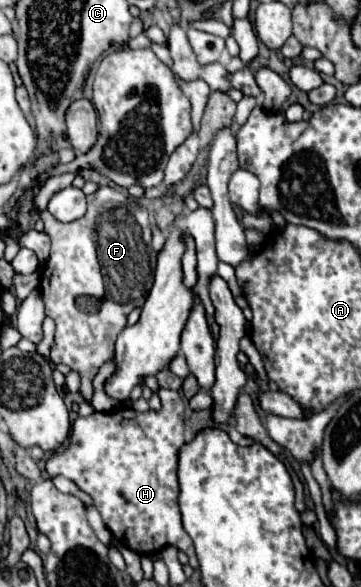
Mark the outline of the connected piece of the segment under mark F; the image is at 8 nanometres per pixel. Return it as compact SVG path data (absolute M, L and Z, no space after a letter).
M104 186L98 192L88 196L88 210L82 218L74 222L58 222L48 210L40 212L44 222L44 232L52 240L50 258L44 266L40 290L46 304L46 316L56 322L56 336L52 344L52 360L54 364L66 364L72 370L82 374L80 394L90 400L92 398L92 378L100 370L104 362L114 356L116 336L126 328L126 316L134 308L142 308L146 296L154 282L154 256L156 252L150 246L152 232L146 208L142 208L134 198L126 196L126 214L124 214L124 194L116 188Z

